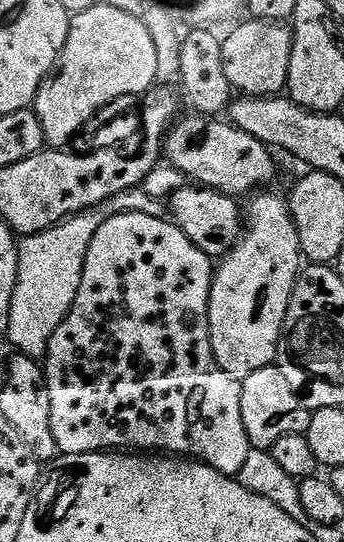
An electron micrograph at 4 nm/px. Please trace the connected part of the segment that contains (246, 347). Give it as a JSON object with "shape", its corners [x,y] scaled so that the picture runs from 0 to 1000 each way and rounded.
{"shape":[[[776,356],[744,358],[712,382],[706,439],[648,472],[613,518],[613,642],[631,673],[698,703],[802,668],[828,577],[875,498],[869,432],[837,369],[765,358]]]}

